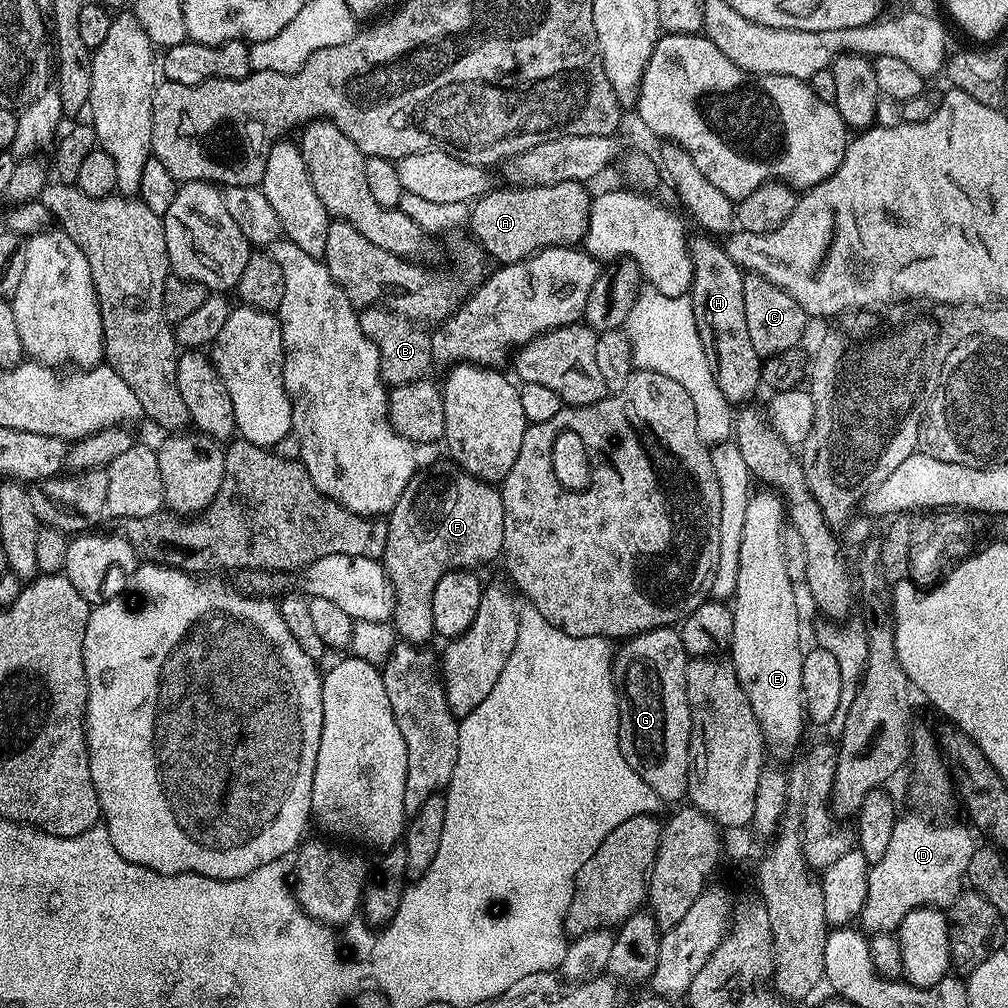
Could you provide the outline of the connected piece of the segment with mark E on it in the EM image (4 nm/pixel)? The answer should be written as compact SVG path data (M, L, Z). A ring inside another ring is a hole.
M753 491L749 495L746 522L742 522L736 595L730 604L734 618L730 659L738 674L738 682L750 698L767 747L792 748L799 742L806 725L802 686L805 649L800 648L797 589L790 574L786 574L782 550L786 504L775 491L766 491L770 492Z

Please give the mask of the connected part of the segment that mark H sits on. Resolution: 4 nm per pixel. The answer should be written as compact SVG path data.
M708 234L693 235L688 241L692 259L692 287L690 299L694 310L694 322L698 326L700 341L708 351L712 372L718 382L718 390L733 406L743 405L756 391L761 391L761 356L750 343L750 330L746 330L746 301L742 298L742 282L745 273L726 254L724 244Z

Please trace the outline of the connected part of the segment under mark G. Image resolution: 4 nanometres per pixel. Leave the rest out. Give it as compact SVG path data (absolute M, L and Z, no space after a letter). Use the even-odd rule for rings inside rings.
M676 630L639 632L638 635L625 639L621 644L624 645L615 649L612 661L612 679L616 682L616 694L620 701L620 730L618 733L620 749L626 758L626 762L630 762L630 766L638 774L638 778L642 778L642 782L646 782L646 786L650 786L650 790L654 790L654 794L658 794L658 798L662 802L680 799L680 801L683 801L688 794L688 743L692 733L692 719L690 718L690 706L688 705L688 695L686 694L686 670L690 659L688 651L686 646L682 646L682 638L679 631Z

